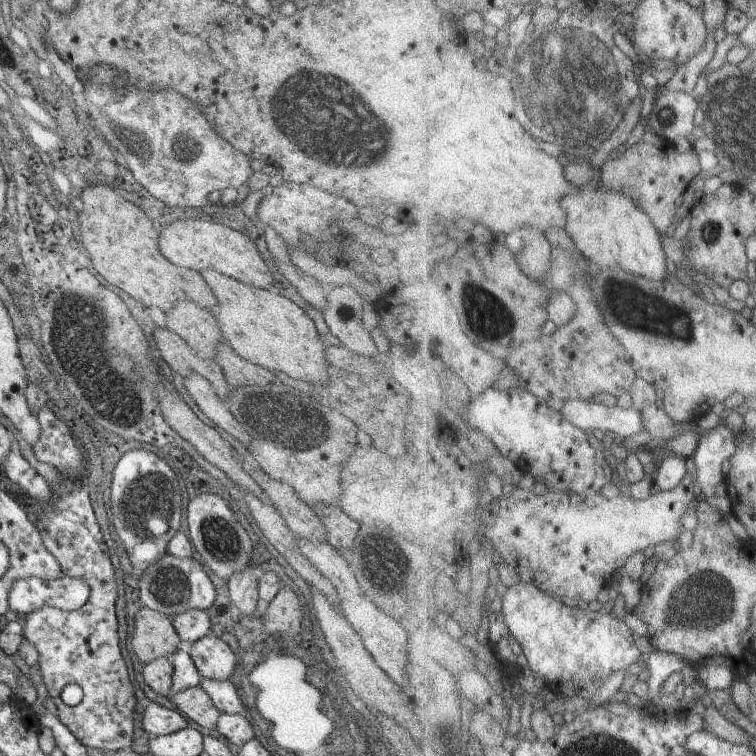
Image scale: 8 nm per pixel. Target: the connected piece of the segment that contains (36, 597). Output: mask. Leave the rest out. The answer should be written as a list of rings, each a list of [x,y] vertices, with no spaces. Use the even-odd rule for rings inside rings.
[[[66,574],[58,580],[22,578],[10,586],[9,609],[19,616],[28,616],[44,606],[73,611],[88,602],[90,593],[91,588],[84,579]]]

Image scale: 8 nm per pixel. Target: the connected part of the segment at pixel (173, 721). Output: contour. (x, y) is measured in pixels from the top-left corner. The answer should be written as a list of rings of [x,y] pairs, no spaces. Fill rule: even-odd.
[[[150,701],[144,710],[142,722],[144,730],[151,736],[172,734],[188,728],[188,722],[176,708],[166,708],[154,701]]]

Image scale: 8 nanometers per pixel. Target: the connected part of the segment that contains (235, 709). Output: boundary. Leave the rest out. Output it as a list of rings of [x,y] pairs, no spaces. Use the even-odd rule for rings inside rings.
[[[201,677],[199,687],[208,694],[221,713],[242,714],[242,700],[231,680],[212,680]]]

